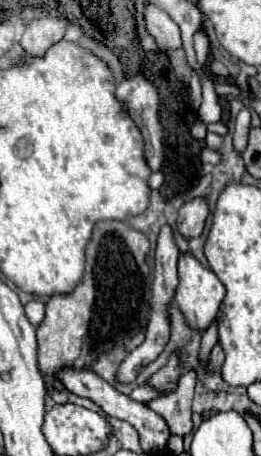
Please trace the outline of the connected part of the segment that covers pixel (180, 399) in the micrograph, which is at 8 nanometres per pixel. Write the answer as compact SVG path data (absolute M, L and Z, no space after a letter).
M191 370L179 380L175 392L167 396L157 396L151 402L147 402L147 406L153 412L157 412L159 416L167 420L171 434L177 434L181 438L195 430L191 420L191 402L195 394L195 382L197 382L197 374L195 370Z

